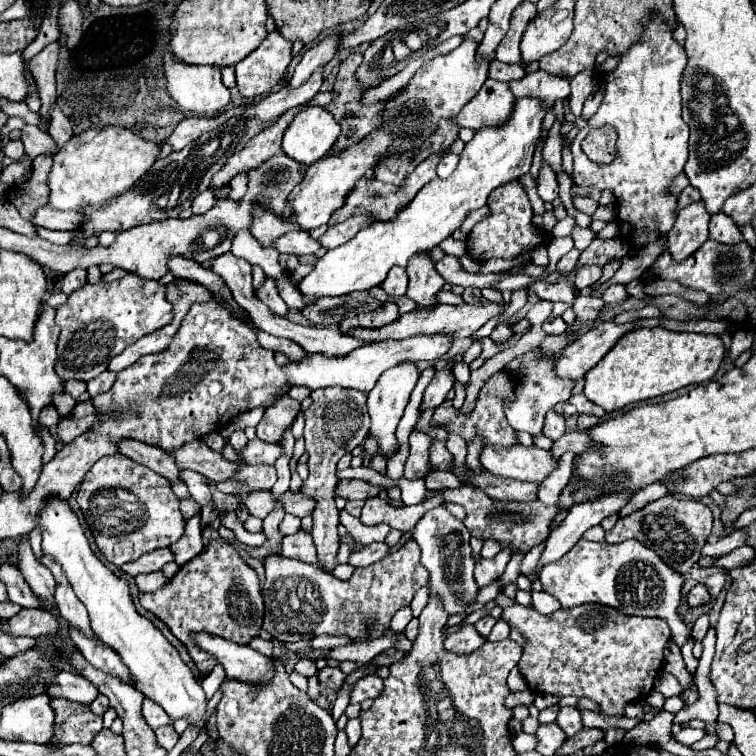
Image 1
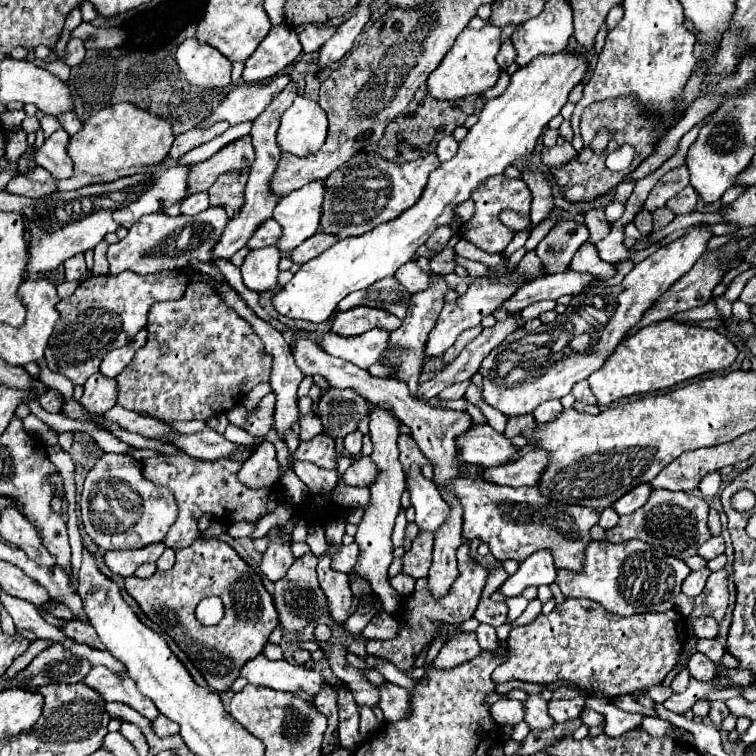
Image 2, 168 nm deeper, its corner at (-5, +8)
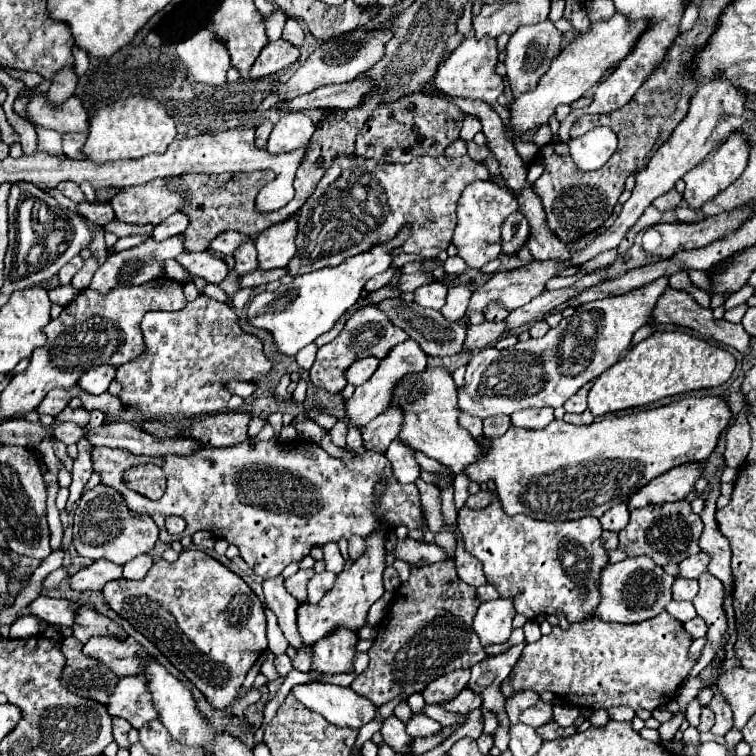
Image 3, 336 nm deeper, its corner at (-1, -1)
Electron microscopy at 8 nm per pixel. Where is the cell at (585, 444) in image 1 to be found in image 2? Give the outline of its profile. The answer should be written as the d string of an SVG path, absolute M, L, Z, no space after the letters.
M531 451L515 463L507 463L503 467L487 467L483 471L483 479L493 485L509 487L535 485L535 479L539 479L539 471L543 471L545 465L547 455L543 455L543 451Z

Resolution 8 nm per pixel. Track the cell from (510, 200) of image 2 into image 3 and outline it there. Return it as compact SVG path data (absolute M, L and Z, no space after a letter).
M471 182L457 204L457 228L453 234L453 244L457 248L457 254L469 264L469 268L483 268L487 262L495 260L501 252L501 222L519 210L519 202L513 196L511 190L501 188L495 182Z

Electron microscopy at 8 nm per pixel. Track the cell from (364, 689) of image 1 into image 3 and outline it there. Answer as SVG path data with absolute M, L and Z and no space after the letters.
M413 714L413 716L409 718L409 722L405 724L405 728L407 728L407 734L409 734L411 738L415 738L415 736L435 734L435 732L439 732L443 726L441 726L439 722L435 722L435 720L431 720L431 718L425 716L425 714Z

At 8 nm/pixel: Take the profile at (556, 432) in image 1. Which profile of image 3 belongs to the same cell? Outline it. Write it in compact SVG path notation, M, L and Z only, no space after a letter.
M539 408L539 410L521 410L511 414L511 424L517 428L539 430L545 428L553 420L553 408Z

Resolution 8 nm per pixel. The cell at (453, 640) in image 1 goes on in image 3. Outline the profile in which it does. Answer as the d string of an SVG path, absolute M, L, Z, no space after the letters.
M459 668L455 672L443 674L441 678L427 684L427 688L423 690L423 698L427 704L439 704L451 700L467 686L469 678L471 678L471 668Z

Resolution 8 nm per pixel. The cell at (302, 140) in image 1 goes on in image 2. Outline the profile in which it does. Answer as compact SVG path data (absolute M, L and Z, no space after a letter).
M297 97L283 113L277 129L277 145L293 155L311 155L319 151L327 135L327 115L319 103Z

